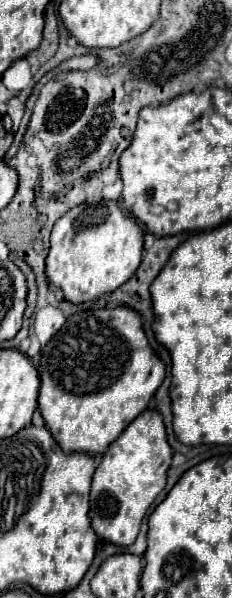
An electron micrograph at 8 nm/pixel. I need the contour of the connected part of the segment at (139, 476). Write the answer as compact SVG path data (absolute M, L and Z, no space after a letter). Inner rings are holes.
M146 409L102 455L102 461L94 473L90 493L90 519L96 535L116 545L132 545L138 537L146 509L166 487L166 473L170 463L172 449L166 441L162 415L156 409Z

